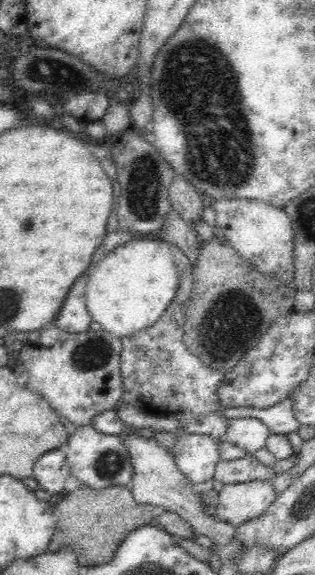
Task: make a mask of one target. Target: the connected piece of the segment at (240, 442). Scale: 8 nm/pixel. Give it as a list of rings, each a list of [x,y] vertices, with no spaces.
[[[258,418],[232,419],[227,433],[230,444],[251,455],[265,446],[270,434],[270,430]]]

